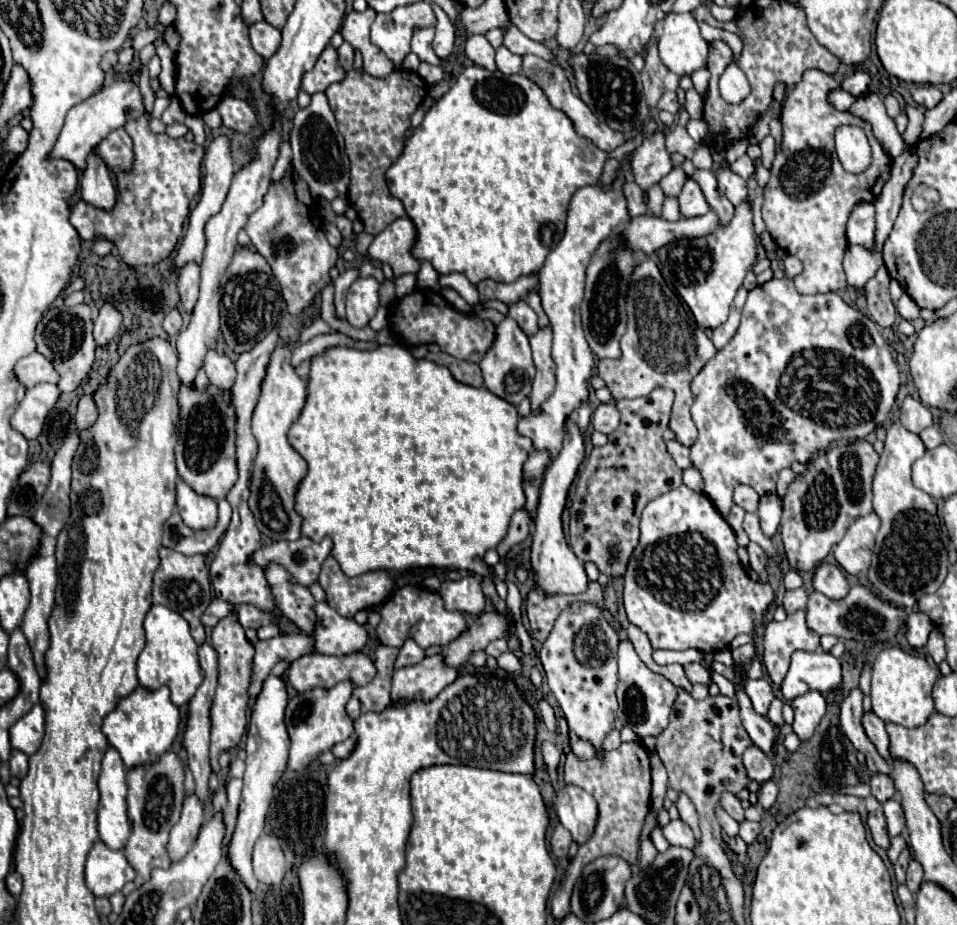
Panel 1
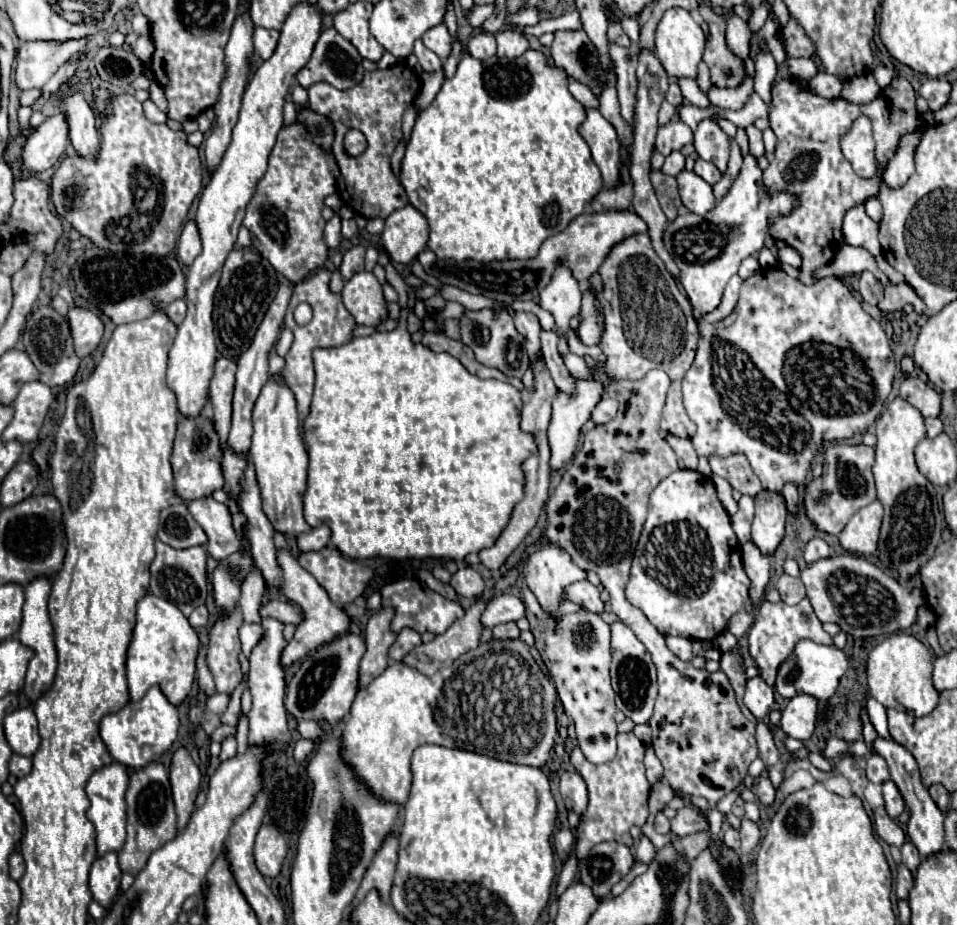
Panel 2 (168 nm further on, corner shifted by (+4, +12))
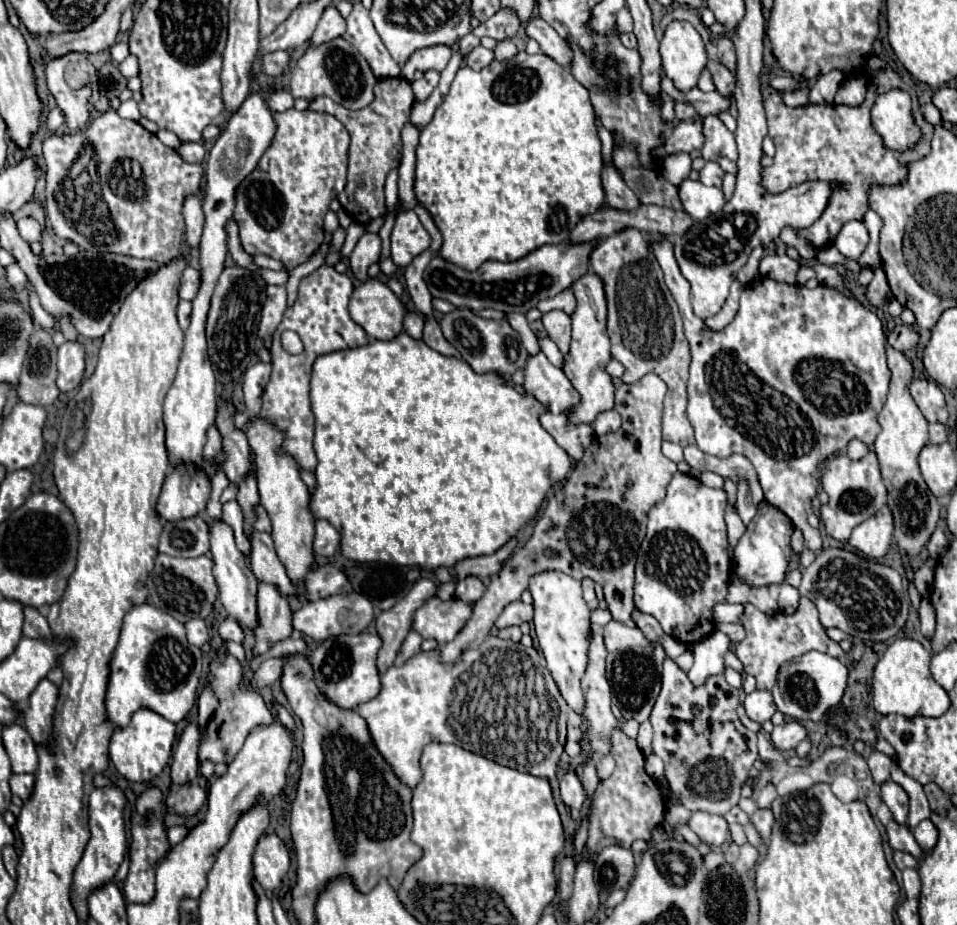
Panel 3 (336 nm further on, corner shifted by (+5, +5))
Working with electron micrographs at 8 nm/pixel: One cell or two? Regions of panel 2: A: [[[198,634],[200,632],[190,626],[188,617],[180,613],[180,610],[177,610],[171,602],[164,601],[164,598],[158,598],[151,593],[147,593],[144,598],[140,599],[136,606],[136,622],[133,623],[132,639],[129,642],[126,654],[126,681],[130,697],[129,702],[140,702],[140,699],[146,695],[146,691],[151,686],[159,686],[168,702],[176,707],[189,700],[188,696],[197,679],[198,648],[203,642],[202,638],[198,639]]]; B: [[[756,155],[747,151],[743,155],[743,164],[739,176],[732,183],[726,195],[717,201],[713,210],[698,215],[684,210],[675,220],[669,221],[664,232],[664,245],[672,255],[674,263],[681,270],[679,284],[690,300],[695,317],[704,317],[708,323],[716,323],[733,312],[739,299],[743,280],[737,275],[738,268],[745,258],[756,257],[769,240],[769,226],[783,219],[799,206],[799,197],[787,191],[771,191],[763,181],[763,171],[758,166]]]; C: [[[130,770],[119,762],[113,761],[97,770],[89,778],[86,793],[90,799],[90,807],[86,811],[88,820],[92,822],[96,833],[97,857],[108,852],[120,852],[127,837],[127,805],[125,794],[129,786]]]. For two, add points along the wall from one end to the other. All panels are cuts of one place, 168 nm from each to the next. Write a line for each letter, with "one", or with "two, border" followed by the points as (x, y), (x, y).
A: one
B: two, border (736, 275), (734, 274), (727, 281), (718, 305), (704, 316)
C: one

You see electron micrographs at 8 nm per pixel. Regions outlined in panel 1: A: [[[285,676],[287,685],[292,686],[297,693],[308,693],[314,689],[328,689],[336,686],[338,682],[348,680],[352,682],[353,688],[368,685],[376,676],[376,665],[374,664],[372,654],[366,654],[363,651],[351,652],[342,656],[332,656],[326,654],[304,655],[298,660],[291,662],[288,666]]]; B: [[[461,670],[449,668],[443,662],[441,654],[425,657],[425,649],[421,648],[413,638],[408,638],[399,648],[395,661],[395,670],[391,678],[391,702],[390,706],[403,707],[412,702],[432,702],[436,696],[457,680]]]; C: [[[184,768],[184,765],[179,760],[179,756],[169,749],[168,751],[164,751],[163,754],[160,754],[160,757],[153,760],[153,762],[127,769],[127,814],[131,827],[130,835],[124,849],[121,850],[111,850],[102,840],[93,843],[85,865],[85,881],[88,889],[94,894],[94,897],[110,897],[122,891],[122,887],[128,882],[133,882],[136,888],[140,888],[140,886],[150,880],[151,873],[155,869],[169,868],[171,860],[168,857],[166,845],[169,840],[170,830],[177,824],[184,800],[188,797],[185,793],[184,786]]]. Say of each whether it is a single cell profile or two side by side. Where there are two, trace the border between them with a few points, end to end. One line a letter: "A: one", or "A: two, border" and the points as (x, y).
A: one
B: two, border (425, 657), (413, 665), (395, 669)
C: two, border (123, 849), (125, 858), (135, 871), (133, 881)

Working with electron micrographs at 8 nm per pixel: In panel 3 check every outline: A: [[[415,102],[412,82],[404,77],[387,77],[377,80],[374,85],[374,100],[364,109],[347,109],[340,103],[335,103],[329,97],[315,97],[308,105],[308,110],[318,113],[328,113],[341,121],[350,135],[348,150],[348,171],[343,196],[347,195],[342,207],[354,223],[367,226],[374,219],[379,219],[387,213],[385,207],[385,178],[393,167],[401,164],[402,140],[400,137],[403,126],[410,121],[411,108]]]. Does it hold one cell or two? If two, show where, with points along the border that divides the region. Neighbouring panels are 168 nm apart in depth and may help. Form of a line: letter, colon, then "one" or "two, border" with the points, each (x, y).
A: one

